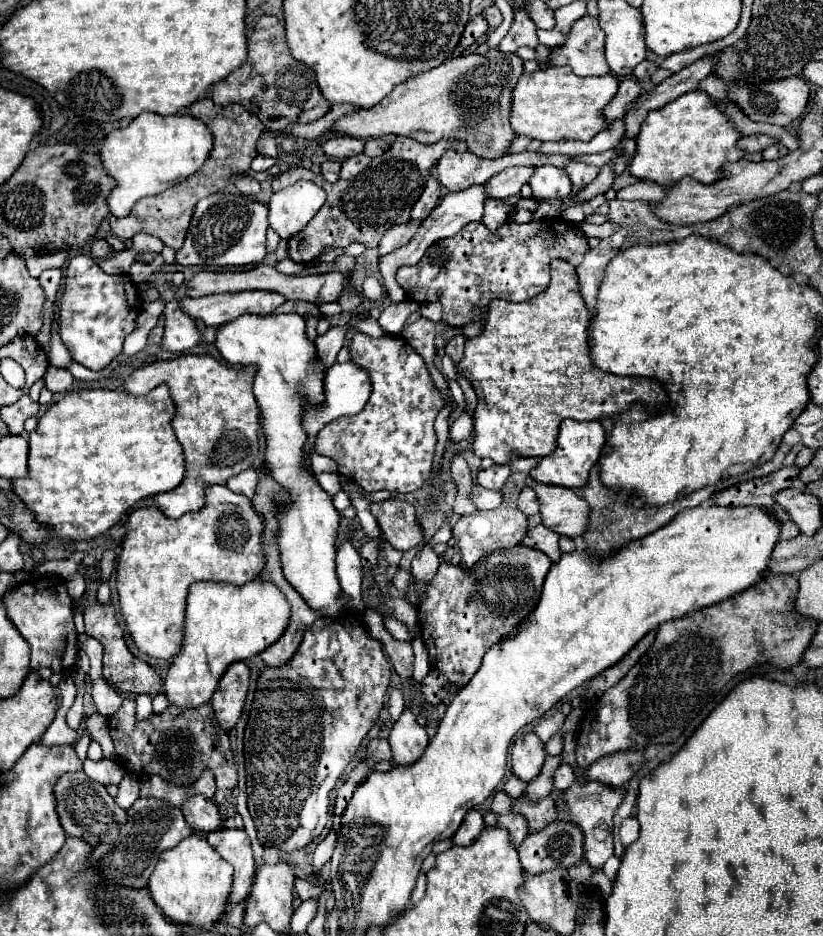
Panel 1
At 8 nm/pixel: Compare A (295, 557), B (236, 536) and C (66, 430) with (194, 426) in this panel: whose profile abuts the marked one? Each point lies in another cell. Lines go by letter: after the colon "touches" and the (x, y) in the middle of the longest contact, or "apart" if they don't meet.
A: touches (253, 383)
B: touches (192, 511)
C: touches (172, 428)

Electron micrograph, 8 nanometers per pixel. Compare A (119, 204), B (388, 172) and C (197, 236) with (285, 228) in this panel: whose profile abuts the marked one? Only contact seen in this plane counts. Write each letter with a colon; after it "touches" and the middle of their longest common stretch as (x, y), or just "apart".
A: apart
B: touches (319, 208)
C: touches (267, 215)

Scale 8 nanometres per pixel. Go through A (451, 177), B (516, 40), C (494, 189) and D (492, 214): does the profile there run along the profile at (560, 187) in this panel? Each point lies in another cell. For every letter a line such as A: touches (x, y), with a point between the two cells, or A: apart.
A: touches (550, 164)
B: apart
C: touches (531, 174)
D: apart

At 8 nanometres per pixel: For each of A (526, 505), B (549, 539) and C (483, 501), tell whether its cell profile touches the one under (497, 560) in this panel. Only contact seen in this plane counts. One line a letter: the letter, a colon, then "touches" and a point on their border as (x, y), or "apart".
A: apart
B: touches (538, 550)
C: apart

